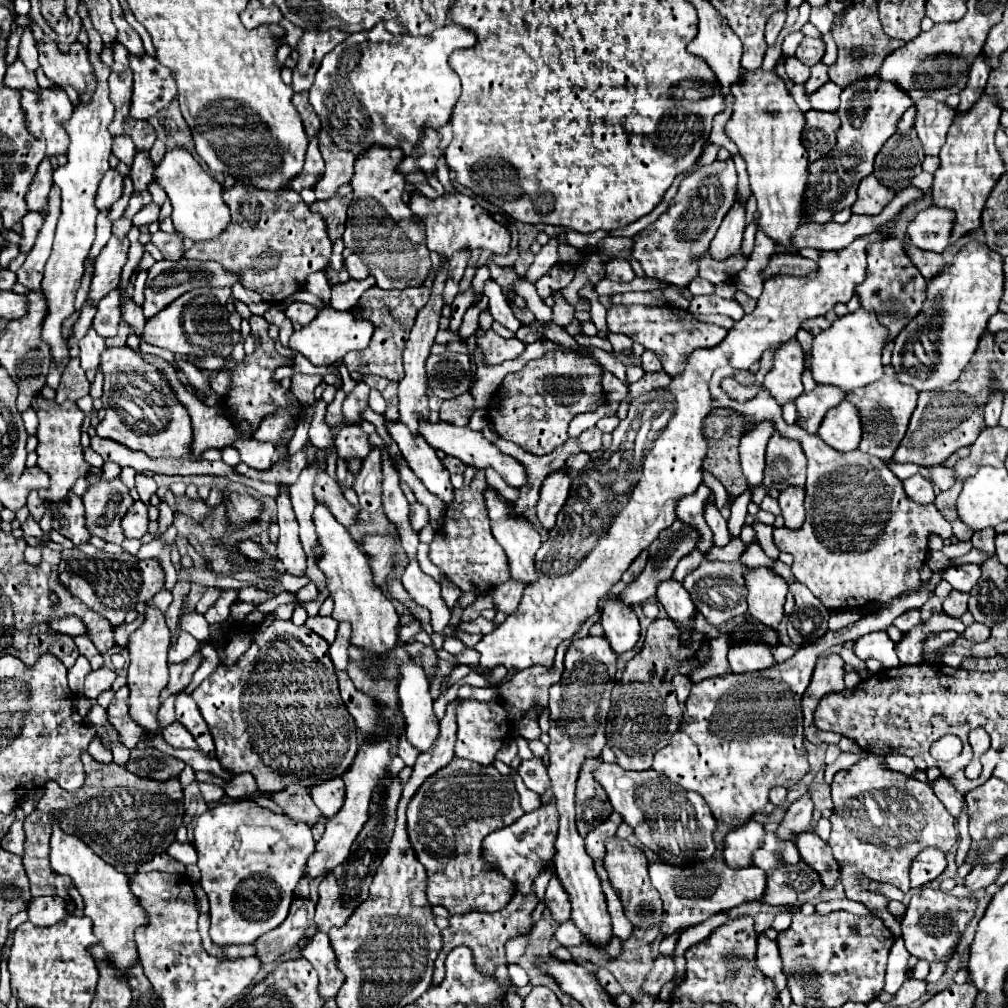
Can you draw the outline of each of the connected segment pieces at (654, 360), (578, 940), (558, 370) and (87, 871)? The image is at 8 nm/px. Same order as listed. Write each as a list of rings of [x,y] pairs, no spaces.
[[[644,351],[642,353],[642,369],[644,371],[660,371],[662,365],[660,365],[660,361],[658,361],[658,357],[654,353]]]
[[[564,921],[564,923],[560,923],[560,927],[556,929],[554,937],[556,937],[558,943],[564,945],[564,947],[576,947],[576,945],[588,943],[588,937],[574,925],[574,921]]]
[[[554,349],[540,359],[528,361],[518,373],[508,373],[488,407],[488,415],[502,439],[540,457],[568,441],[568,425],[578,413],[594,411],[604,403],[600,367],[584,355]]]
[[[62,829],[52,831],[52,851],[50,865],[56,873],[72,877],[74,887],[82,895],[84,915],[88,915],[94,923],[94,935],[98,939],[96,945],[90,947],[90,953],[96,961],[110,959],[122,973],[138,961],[134,931],[138,925],[146,923],[146,911],[138,905],[138,899],[130,891],[128,875],[116,871],[112,865],[102,861],[80,837],[74,837]]]

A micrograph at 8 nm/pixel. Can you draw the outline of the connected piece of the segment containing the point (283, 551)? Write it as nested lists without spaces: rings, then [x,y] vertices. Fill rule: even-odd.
[[[280,485],[280,487],[284,493],[280,497],[276,497],[278,527],[280,527],[280,539],[278,539],[276,551],[278,551],[278,559],[282,561],[286,573],[290,573],[294,577],[302,577],[306,571],[306,553],[298,539],[298,521],[294,517],[294,509],[290,505],[288,485]]]

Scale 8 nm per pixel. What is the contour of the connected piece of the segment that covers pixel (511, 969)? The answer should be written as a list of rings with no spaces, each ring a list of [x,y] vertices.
[[[517,964],[508,965],[508,980],[511,980],[510,983],[517,987],[523,987],[530,982],[526,971]]]

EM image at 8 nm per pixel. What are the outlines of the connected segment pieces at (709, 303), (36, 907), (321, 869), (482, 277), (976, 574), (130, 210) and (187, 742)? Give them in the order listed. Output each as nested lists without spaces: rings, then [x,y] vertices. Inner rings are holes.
[[[700,295],[700,297],[694,297],[690,301],[688,311],[694,313],[694,315],[722,313],[722,315],[732,317],[732,321],[740,321],[744,317],[744,311],[742,311],[742,307],[736,301],[730,301],[730,299],[724,299],[724,297],[718,297],[718,295]]]
[[[38,897],[28,905],[28,917],[34,925],[54,925],[68,915],[62,897]]]
[[[368,741],[368,743],[362,743],[362,747],[358,749],[358,755],[356,755],[352,767],[348,769],[348,773],[342,775],[344,781],[346,781],[346,801],[344,801],[344,807],[332,819],[326,821],[326,831],[324,831],[322,839],[316,843],[314,853],[308,857],[308,863],[306,863],[306,869],[304,869],[304,877],[308,877],[310,881],[318,879],[318,877],[324,877],[326,873],[334,871],[334,867],[342,865],[348,859],[350,847],[352,847],[354,839],[362,831],[364,823],[368,821],[370,795],[372,795],[372,789],[378,785],[378,779],[384,777],[386,773],[388,775],[397,775],[404,767],[406,765],[404,765],[404,761],[400,757],[392,757],[390,755],[388,741]]]
[[[484,264],[483,266],[476,269],[474,278],[472,280],[472,286],[475,292],[473,303],[478,302],[484,294],[484,285],[489,278],[490,272],[487,264]]]
[[[968,563],[968,565],[960,565],[960,567],[950,567],[950,569],[942,575],[942,579],[948,581],[948,583],[952,585],[952,589],[970,593],[970,589],[978,583],[980,575],[982,575],[980,565]]]
[[[132,191],[132,197],[130,197],[130,203],[128,203],[128,207],[126,207],[124,217],[132,219],[132,217],[150,201],[150,197],[148,196],[151,196],[149,191]]]
[[[178,721],[168,725],[162,731],[162,737],[168,745],[172,745],[176,749],[196,749],[198,747],[198,745],[194,745],[194,737],[190,737],[190,733],[186,733],[186,729],[182,729],[182,725],[178,725]]]

